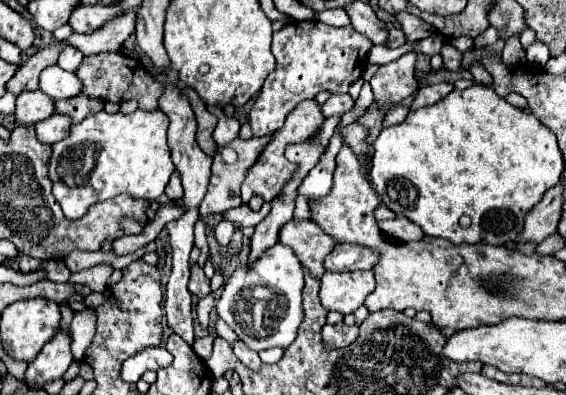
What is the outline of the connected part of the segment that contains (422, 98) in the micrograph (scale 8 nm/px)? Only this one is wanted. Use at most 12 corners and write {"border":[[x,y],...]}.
{"border":[[452,83],[420,87],[412,109],[434,105],[454,89]]}

